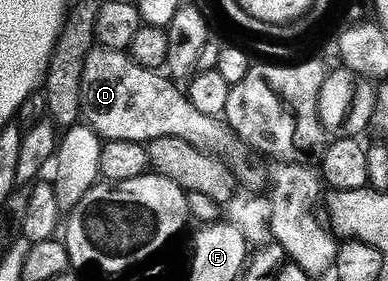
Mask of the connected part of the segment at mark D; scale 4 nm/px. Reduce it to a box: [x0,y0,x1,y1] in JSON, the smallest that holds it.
[81,46,227,146]

